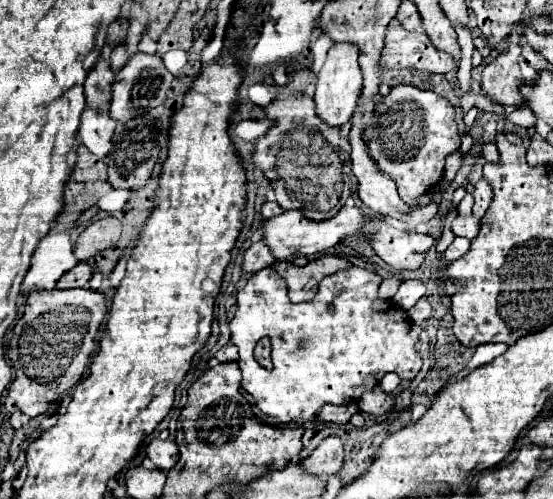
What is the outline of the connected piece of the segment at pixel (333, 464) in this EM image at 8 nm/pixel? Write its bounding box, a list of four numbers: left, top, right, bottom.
[302,436,344,476]

